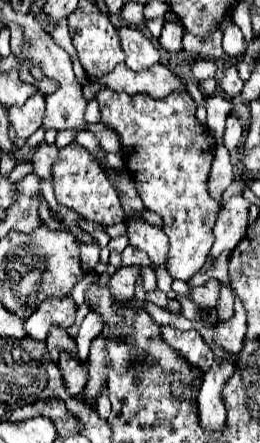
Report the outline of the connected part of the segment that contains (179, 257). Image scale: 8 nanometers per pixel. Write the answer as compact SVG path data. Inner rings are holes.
M101 89L101 91L97 93L97 103L99 103L99 111L101 111L101 123L105 123L107 127L111 127L111 129L121 137L121 151L123 151L123 157L125 157L123 161L125 161L127 173L133 177L135 189L137 189L139 197L143 199L145 209L157 213L157 215L165 221L163 231L165 231L167 237L169 237L169 269L167 269L167 271L171 273L173 279L189 281L189 279L203 267L203 263L205 263L205 259L207 259L207 255L209 255L209 249L211 249L211 243L213 243L213 225L215 225L215 219L217 219L217 213L219 213L219 203L217 203L215 199L211 199L209 193L207 193L207 177L209 177L209 173L211 173L211 163L213 163L213 157L215 157L215 139L211 137L207 125L203 125L203 123L197 121L197 117L195 117L197 105L195 105L193 97L191 97L185 89L183 89L183 91L175 91L175 93L171 93L171 95L163 97L163 99L155 99L155 97L151 97L151 95L123 95L123 93L115 93L115 91L111 91L111 89Z

